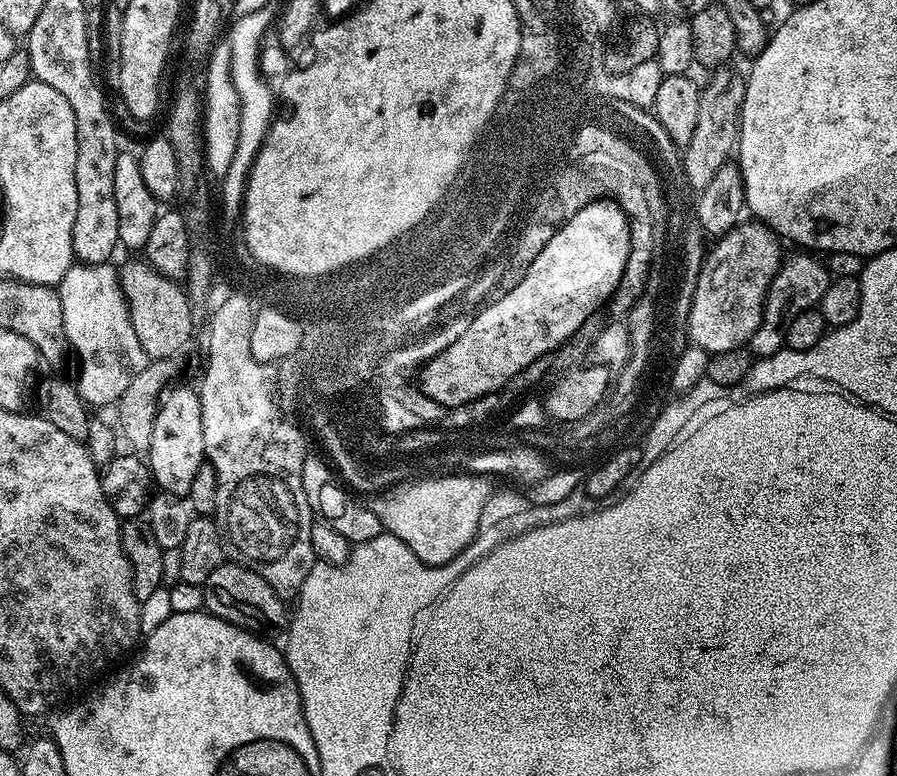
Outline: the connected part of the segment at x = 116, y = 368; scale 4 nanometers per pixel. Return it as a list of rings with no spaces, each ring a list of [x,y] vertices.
[[[73,263],[58,285],[66,340],[73,352],[75,350],[80,356],[82,372],[79,378],[76,378],[77,392],[86,404],[94,408],[108,405],[111,407],[119,403],[131,380],[137,374],[142,374],[142,370],[150,362],[150,357],[142,350],[142,342],[138,342],[138,334],[134,334],[134,326],[128,317],[128,304],[120,290],[118,272],[112,267],[111,263]]]

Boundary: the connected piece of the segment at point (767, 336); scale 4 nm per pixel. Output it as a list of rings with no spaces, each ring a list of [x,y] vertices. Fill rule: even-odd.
[[[800,254],[804,256],[792,256],[781,263],[776,276],[768,287],[768,293],[764,299],[764,317],[760,319],[758,330],[754,330],[750,341],[750,352],[753,357],[763,358],[773,356],[775,352],[785,347],[784,339],[786,330],[798,314],[806,310],[816,308],[820,303],[822,294],[826,294],[826,286],[830,279],[827,263],[823,259],[815,260],[815,255]]]

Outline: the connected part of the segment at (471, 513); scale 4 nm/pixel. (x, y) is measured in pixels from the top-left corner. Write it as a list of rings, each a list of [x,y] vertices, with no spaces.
[[[463,474],[464,476],[440,476],[437,480],[428,480],[425,484],[417,482],[401,482],[397,488],[377,495],[371,501],[372,513],[380,520],[380,527],[391,536],[397,536],[412,553],[424,564],[448,564],[465,546],[470,543],[479,530],[479,519],[488,497],[494,492],[493,486],[488,485],[487,475]]]

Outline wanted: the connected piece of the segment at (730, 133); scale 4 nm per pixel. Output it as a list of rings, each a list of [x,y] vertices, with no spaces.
[[[721,66],[711,69],[708,81],[703,81],[698,102],[698,122],[690,138],[690,146],[682,149],[682,159],[686,175],[691,176],[692,184],[702,188],[710,186],[714,176],[722,166],[733,159],[740,138],[740,111],[744,101],[743,75],[732,69],[732,66]]]

